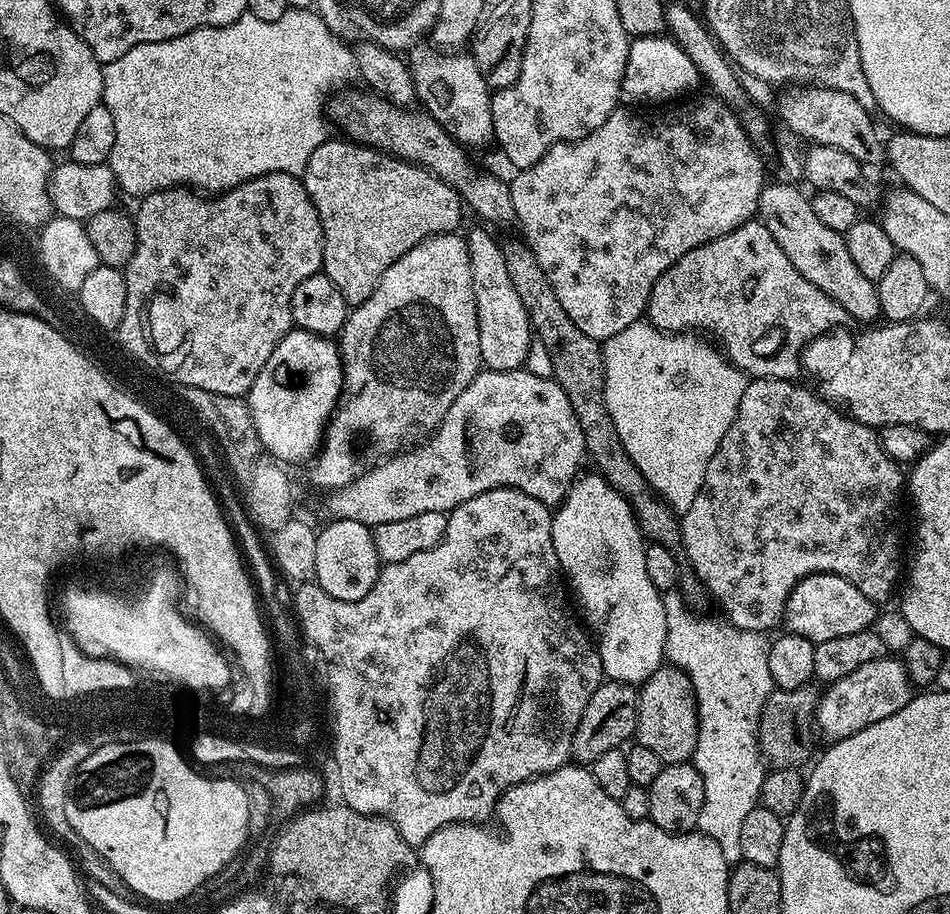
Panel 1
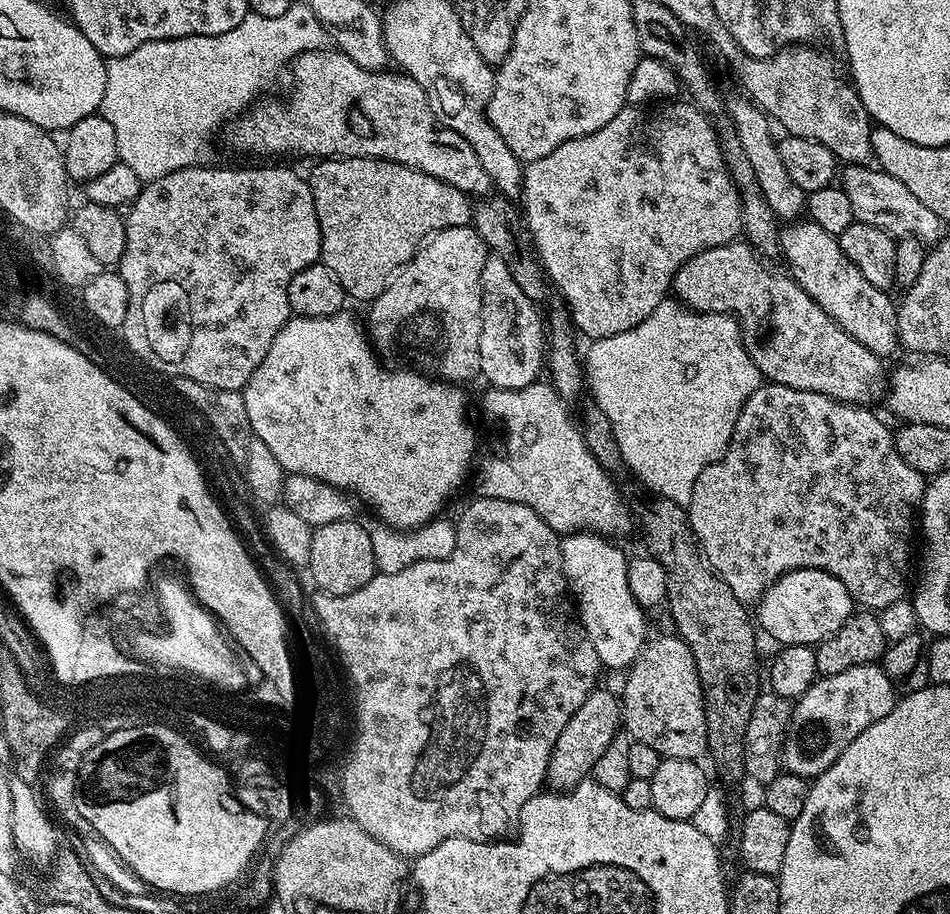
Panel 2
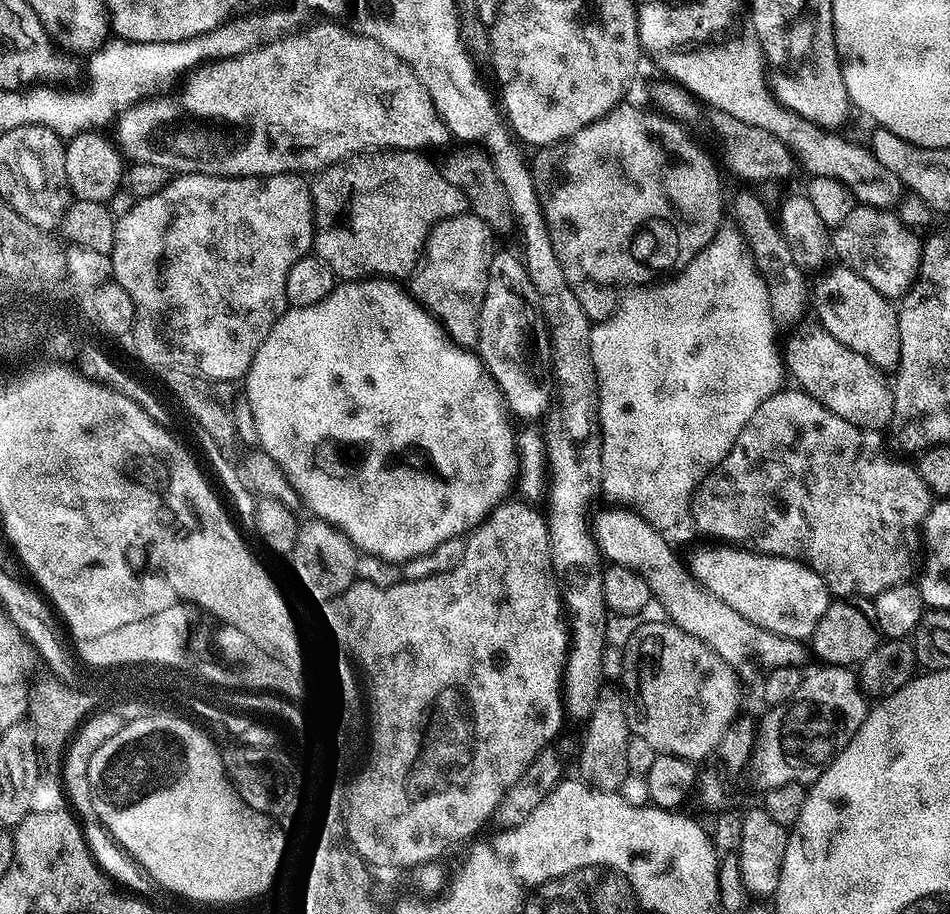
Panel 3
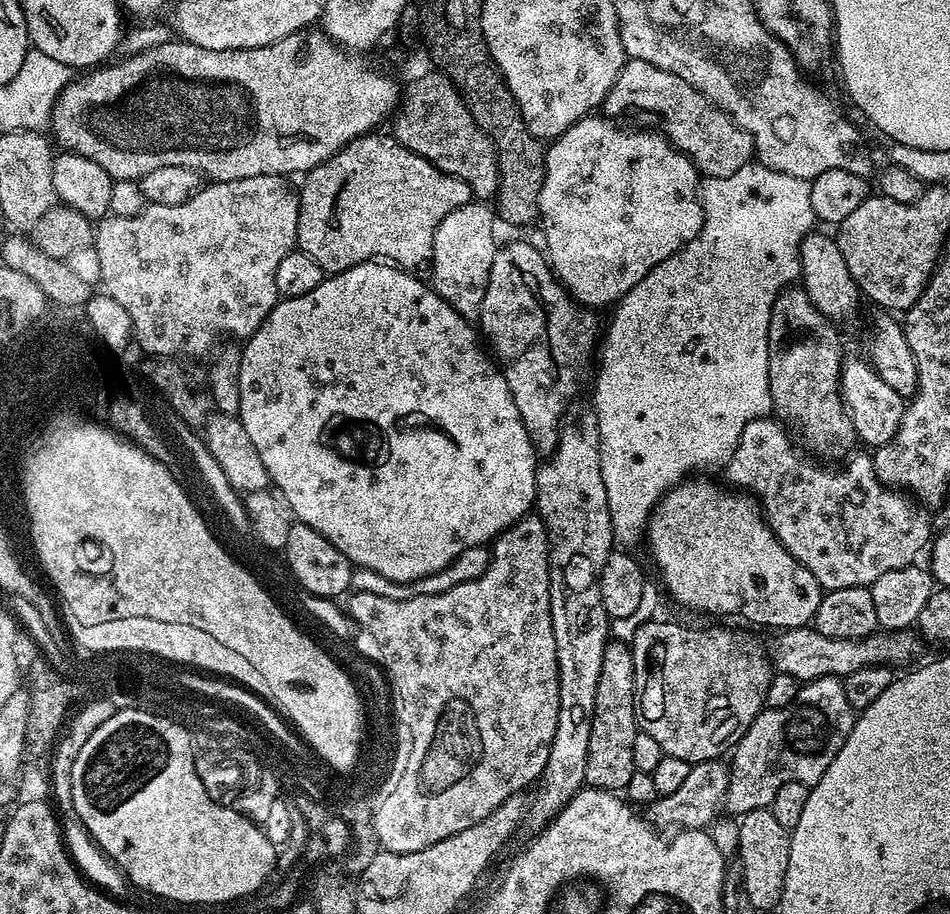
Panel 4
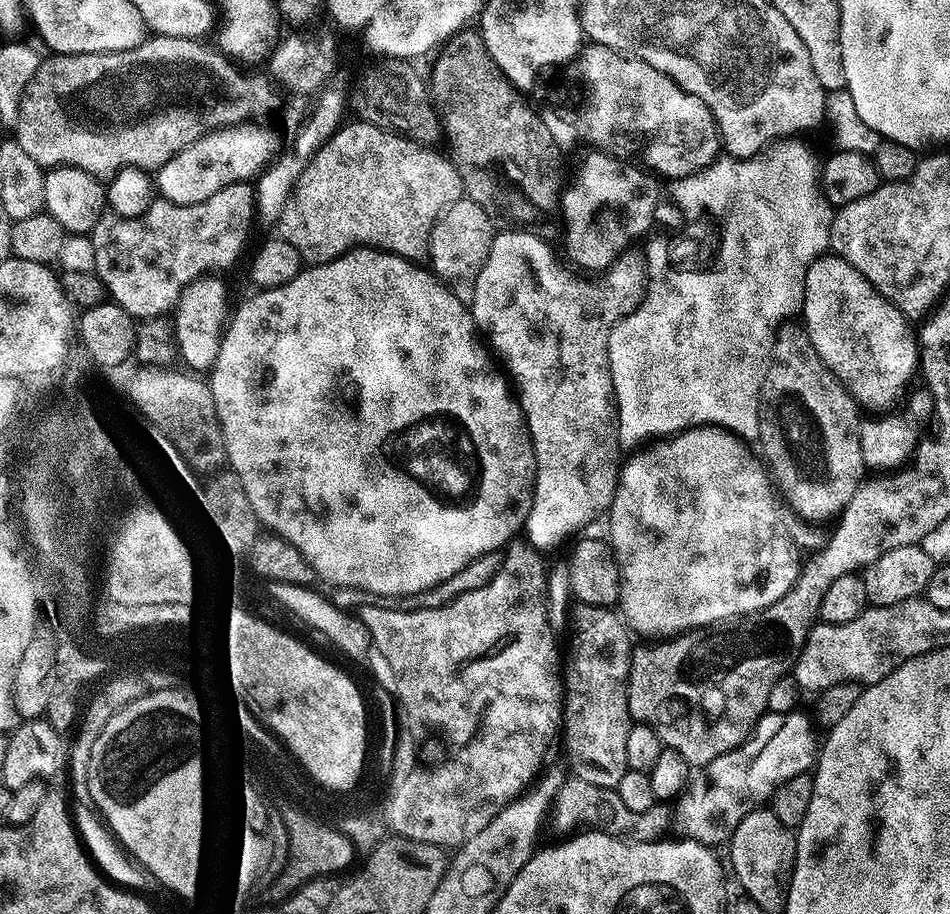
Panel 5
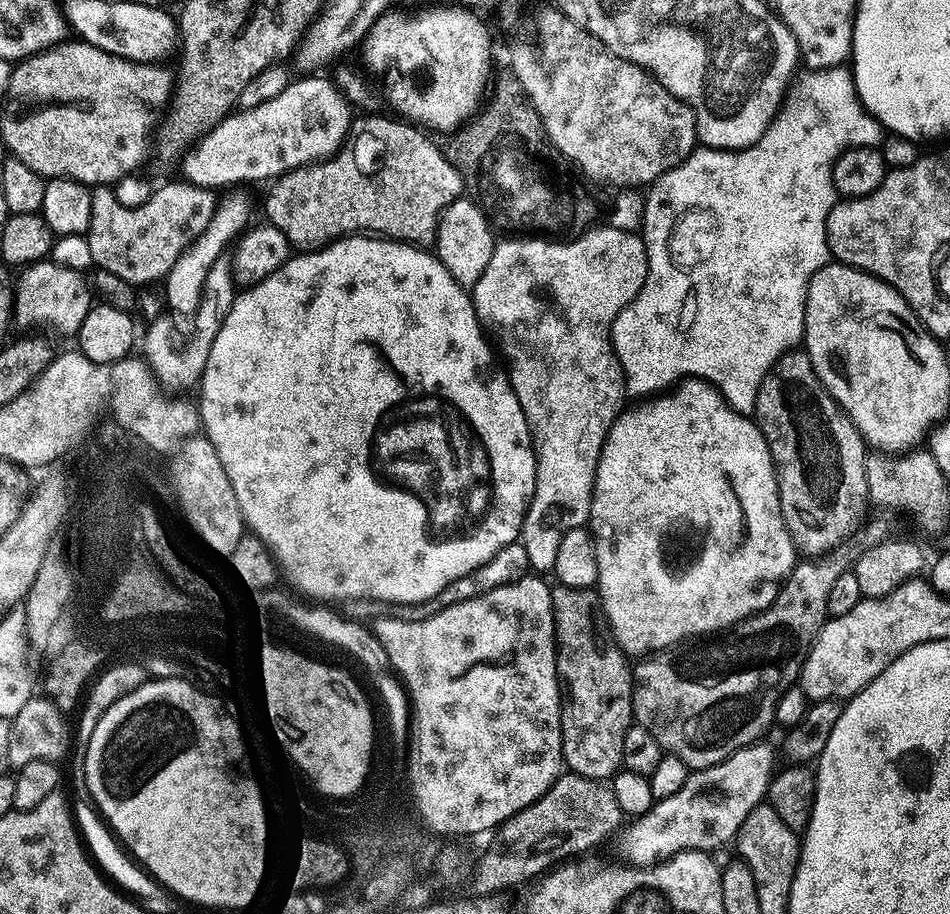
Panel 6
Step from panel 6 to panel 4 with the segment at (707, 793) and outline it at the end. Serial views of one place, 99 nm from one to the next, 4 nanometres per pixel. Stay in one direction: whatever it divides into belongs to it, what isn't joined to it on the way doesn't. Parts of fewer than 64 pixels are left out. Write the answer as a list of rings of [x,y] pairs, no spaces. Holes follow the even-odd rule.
[[[834,676],[807,681],[790,706],[765,707],[731,753],[731,776],[723,807],[739,818],[750,810],[768,808],[786,782],[818,783],[826,774],[826,766],[834,762],[834,754],[842,750],[857,715],[846,698],[843,679]]]

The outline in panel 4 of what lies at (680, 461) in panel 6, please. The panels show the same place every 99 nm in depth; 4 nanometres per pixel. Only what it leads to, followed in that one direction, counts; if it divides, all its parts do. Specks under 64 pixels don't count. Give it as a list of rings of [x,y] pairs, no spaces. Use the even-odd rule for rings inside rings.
[[[688,478],[676,485],[675,488],[668,489],[664,494],[664,499],[660,501],[652,510],[648,517],[646,533],[648,532],[648,548],[652,551],[652,560],[656,563],[656,568],[660,571],[660,576],[664,579],[664,588],[681,604],[684,608],[693,608],[696,612],[725,612],[728,616],[745,616],[752,624],[765,624],[768,628],[775,630],[787,630],[790,628],[802,628],[813,623],[816,611],[820,605],[822,589],[820,584],[790,555],[782,546],[782,542],[768,527],[768,521],[762,515],[762,509],[751,495],[741,494],[736,490],[729,490],[727,487],[719,488],[716,484],[711,484],[708,480],[696,480]]]

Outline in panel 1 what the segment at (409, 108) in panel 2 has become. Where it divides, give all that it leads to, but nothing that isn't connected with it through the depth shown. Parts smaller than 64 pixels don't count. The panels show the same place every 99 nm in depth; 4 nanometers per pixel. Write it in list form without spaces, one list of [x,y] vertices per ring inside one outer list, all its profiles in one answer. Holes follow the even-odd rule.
[[[345,91],[339,100],[331,101],[330,114],[345,128],[347,135],[353,141],[364,146],[371,146],[381,152],[389,153],[399,159],[407,160],[409,164],[418,164],[428,169],[441,180],[451,184],[460,195],[461,201],[468,204],[489,225],[497,224],[504,228],[516,224],[514,202],[510,198],[509,181],[499,180],[492,172],[479,172],[467,156],[465,145],[454,139],[433,116],[423,111],[408,112],[407,107],[391,104],[383,96],[371,91]],[[348,92],[348,93],[347,93]],[[336,100],[336,101],[335,101]],[[333,107],[333,108],[332,108]],[[492,223],[492,224],[491,224]]]

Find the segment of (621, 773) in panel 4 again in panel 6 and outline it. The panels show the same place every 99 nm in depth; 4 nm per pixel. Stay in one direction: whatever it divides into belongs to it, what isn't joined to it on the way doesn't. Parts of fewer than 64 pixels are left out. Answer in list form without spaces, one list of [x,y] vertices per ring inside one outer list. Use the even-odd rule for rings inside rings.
[[[557,583],[552,588],[552,609],[556,627],[556,665],[560,670],[563,687],[572,697],[567,697],[562,712],[562,750],[564,762],[569,773],[584,775],[588,779],[608,782],[622,768],[622,738],[634,723],[632,715],[633,665],[623,648],[617,644],[608,627],[608,618],[600,597],[587,588],[567,588]]]

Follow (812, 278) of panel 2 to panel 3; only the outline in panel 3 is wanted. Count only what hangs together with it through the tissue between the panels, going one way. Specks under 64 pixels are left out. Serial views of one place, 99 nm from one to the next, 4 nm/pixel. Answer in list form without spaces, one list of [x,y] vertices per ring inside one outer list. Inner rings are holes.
[[[829,267],[824,277],[814,284],[814,312],[820,315],[819,325],[824,327],[842,346],[862,354],[871,364],[881,370],[899,369],[900,335],[898,334],[897,305],[887,300],[866,278],[862,278],[852,268]]]

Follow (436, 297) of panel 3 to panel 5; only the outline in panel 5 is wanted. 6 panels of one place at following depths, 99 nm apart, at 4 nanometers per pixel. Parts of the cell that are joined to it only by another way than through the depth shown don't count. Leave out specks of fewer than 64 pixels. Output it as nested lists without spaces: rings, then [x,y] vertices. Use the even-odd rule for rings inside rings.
[[[461,198],[441,212],[432,228],[427,255],[427,259],[432,260],[431,271],[462,301],[471,301],[482,266],[490,254],[494,235],[492,224],[494,225],[493,217],[482,210],[478,202]]]

